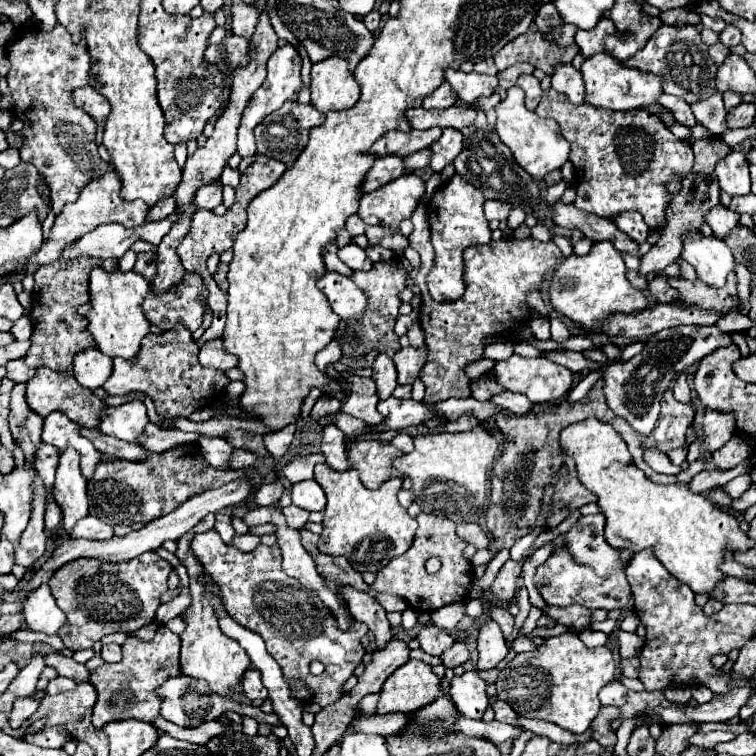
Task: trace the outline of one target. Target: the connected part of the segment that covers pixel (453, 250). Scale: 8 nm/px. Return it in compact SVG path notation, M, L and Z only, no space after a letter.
M454 174L448 182L444 182L428 202L428 222L432 232L432 246L436 250L434 268L428 274L428 290L436 302L454 302L464 296L463 252L466 246L488 244L492 240L492 232L488 228L488 220L482 212L484 196L474 186L468 186L458 174Z

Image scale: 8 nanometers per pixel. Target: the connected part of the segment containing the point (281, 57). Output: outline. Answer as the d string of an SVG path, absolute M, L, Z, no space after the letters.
M290 44L284 46L284 48L278 48L270 56L270 60L268 60L268 76L266 76L264 84L260 86L260 90L256 90L256 94L248 102L248 106L244 110L244 116L242 116L242 122L240 122L240 128L238 128L238 154L242 158L256 154L256 144L254 144L254 134L252 134L256 124L260 124L272 110L280 108L286 100L296 100L296 88L302 86L300 66L302 66L302 58L296 52L296 48L290 46Z

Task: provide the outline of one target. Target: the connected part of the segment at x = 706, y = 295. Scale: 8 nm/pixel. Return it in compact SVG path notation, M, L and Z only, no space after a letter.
M732 274L732 278L728 278L724 290L712 290L712 286L704 286L700 280L688 282L684 278L670 278L670 282L680 292L678 300L682 300L686 304L700 304L702 308L726 310L738 298L738 292L736 292L736 274Z

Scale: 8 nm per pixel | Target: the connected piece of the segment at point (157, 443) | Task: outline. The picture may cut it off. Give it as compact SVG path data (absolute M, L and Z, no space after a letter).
M152 422L144 430L146 430L146 436L140 440L140 444L148 446L148 450L152 450L152 452L164 452L164 450L180 446L180 444L192 444L192 442L198 442L198 438L200 438L200 434L196 434L196 432L182 432L178 428L162 430Z

